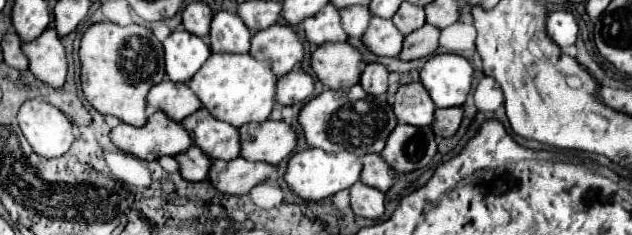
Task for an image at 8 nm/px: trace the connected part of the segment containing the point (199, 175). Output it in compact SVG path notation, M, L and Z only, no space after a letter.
M192 146L190 150L178 154L176 160L180 162L180 174L184 180L202 182L208 178L208 168L212 166L212 158L204 156L204 152L200 152L200 148Z

